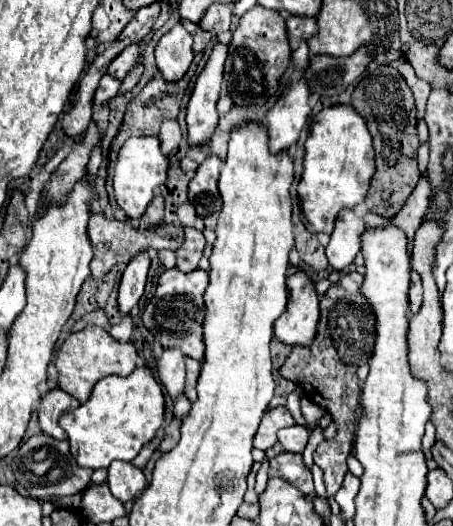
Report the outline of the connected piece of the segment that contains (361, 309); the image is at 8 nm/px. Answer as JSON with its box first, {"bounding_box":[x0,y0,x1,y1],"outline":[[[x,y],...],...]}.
{"bounding_box":[281,269,375,495],"outline":[[[355,269],[341,273],[341,279],[331,285],[329,291],[321,297],[321,315],[315,341],[309,347],[293,347],[291,355],[281,367],[281,375],[291,381],[299,381],[305,389],[305,395],[315,405],[329,411],[337,425],[335,439],[321,441],[313,453],[313,461],[325,473],[325,487],[329,495],[335,495],[339,491],[347,473],[345,461],[353,449],[353,419],[361,391],[357,369],[359,365],[367,363],[367,359],[371,359],[371,347],[375,347],[375,315],[371,315],[367,299],[359,295],[361,283],[363,275],[359,275]]]}

